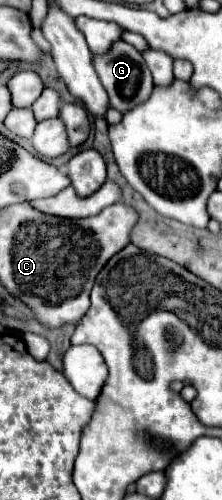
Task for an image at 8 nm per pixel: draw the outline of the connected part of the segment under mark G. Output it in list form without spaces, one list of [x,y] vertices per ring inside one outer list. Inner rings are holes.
[[[117,41],[107,55],[95,57],[93,63],[95,63],[95,71],[97,71],[105,91],[109,93],[109,101],[111,101],[113,109],[127,113],[129,109],[145,103],[149,99],[149,93],[153,93],[151,73],[143,61],[143,55],[133,45],[129,45],[125,41]]]

